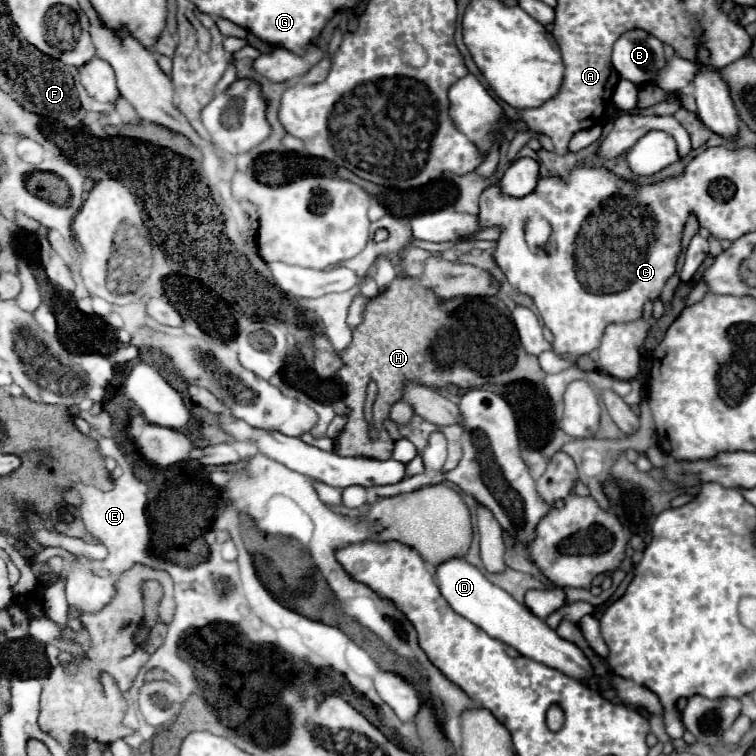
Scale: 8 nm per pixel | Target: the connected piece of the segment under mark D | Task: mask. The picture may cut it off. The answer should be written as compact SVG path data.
M451 558L441 562L435 568L435 578L441 596L449 602L449 606L461 614L463 618L471 620L479 628L483 628L491 638L497 638L509 646L513 646L517 652L521 652L527 658L533 658L541 664L547 664L571 678L587 678L591 676L591 664L585 658L585 654L567 640L561 640L555 630L551 630L541 618L531 614L523 604L519 604L513 596L509 596L505 590L491 584L477 566L467 562L465 558Z

